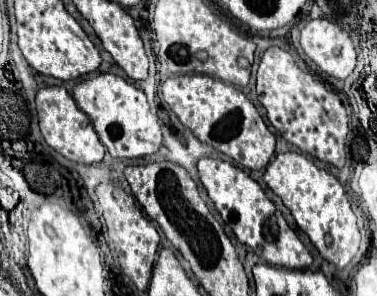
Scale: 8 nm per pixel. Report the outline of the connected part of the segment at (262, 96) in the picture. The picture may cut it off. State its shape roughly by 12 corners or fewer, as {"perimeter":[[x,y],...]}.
{"perimeter":[[281,47],[265,51],[257,97],[301,151],[345,165],[339,95]]}

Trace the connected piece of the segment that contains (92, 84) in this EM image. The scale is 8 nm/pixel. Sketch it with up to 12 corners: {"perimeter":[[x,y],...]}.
{"perimeter":[[119,75],[73,89],[101,143],[117,159],[153,155],[161,121]]}

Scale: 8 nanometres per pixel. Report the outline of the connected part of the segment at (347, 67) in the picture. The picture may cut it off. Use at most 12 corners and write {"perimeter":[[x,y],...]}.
{"perimeter":[[327,19],[301,29],[305,55],[329,77],[355,69],[347,31]]}

